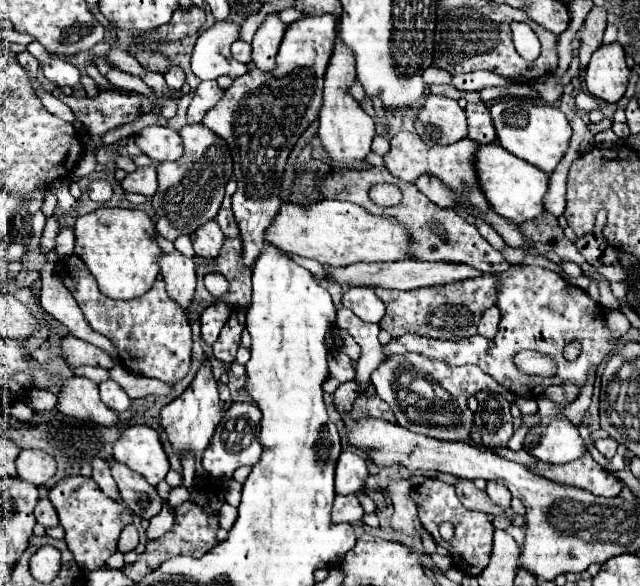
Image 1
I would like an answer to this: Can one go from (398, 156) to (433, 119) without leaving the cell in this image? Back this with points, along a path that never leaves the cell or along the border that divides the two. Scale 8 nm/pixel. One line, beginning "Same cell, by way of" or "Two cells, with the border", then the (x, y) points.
Two cells, with the border (414, 132), (417, 132), (417, 135), (428, 146), (452, 145), (453, 143), (456, 143), (461, 139), (465, 139), (465, 137), (468, 136)

